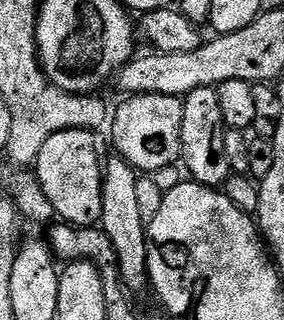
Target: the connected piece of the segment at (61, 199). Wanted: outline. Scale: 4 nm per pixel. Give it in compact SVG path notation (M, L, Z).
M63 130L51 134L51 138L43 142L43 150L39 150L35 161L35 177L56 215L64 223L78 228L96 225L103 210L103 160L97 157L97 144L93 136L94 133L89 130Z

